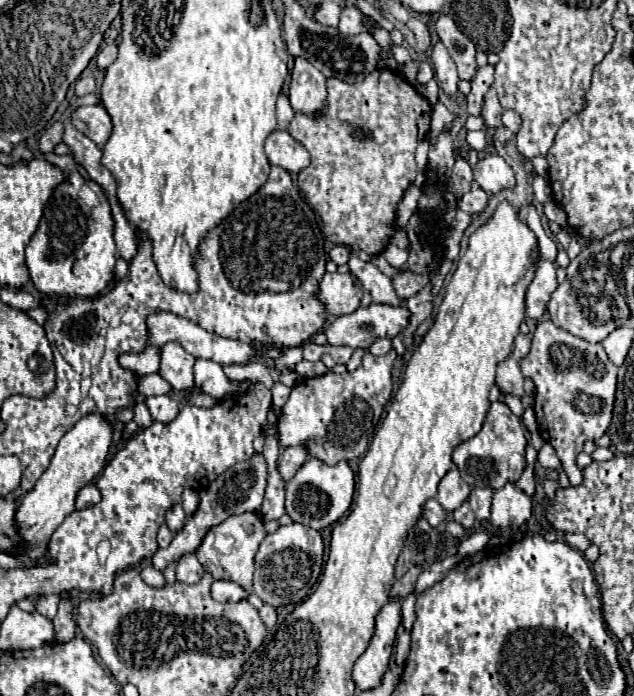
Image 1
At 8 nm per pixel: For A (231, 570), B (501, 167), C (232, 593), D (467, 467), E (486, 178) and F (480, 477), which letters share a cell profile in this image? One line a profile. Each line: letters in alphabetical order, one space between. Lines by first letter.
A
B E
C
D F

